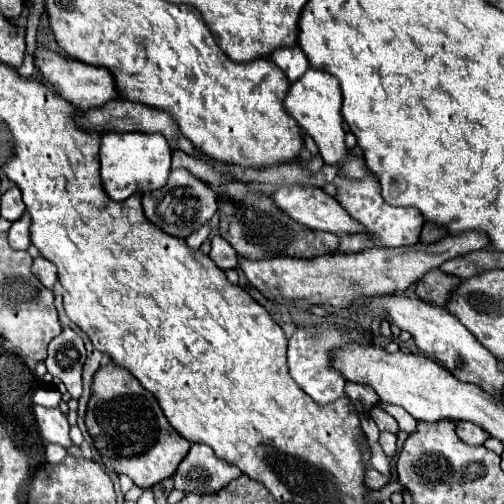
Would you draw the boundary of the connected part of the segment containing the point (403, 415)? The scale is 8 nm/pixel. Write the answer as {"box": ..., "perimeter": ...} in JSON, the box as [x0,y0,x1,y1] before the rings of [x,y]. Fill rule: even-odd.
{"box":[378,402,416,434],"perimeter":[[[378,402],[378,404],[382,404],[382,408],[388,412],[388,414],[392,414],[394,416],[394,420],[398,422],[398,426],[400,426],[400,432],[406,432],[406,434],[412,434],[414,430],[416,430],[416,418],[412,418],[404,408],[400,408],[400,406],[392,406],[392,404],[384,404],[384,402]]]}

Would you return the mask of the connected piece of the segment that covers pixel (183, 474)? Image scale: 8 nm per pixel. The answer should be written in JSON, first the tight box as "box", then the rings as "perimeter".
{"box":[174,444,240,494],"perimeter":[[[192,444],[174,474],[174,488],[184,494],[216,494],[240,474],[240,468],[222,462],[210,446]]]}

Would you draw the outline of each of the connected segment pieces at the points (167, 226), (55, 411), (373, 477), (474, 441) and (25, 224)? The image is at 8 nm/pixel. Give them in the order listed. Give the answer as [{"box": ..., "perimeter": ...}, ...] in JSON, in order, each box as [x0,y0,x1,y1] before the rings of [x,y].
[{"box":[142,168,218,238],"perimeter":[[[176,168],[170,172],[168,182],[162,188],[142,194],[142,208],[146,218],[154,226],[176,238],[186,238],[214,216],[214,212],[218,210],[218,194],[212,190],[212,186],[208,186],[188,170]]]},{"box":[34,406,72,448],"perimeter":[[[36,406],[34,412],[36,412],[36,422],[40,426],[40,434],[44,436],[46,442],[60,444],[64,448],[72,446],[72,440],[68,436],[70,426],[68,426],[66,414],[62,414],[60,408],[42,408],[42,406]]]},{"box":[364,468,388,490],"perimeter":[[[368,468],[366,470],[366,478],[364,478],[364,484],[368,490],[380,490],[384,484],[388,482],[388,478],[384,478],[380,472],[376,472],[374,468]]]},{"box":[456,422,488,446],"perimeter":[[[458,422],[456,424],[456,434],[460,436],[462,442],[466,442],[470,446],[480,446],[488,438],[488,434],[480,426],[476,426],[472,422]]]},{"box":[8,214,30,250],"perimeter":[[[24,214],[20,220],[16,220],[8,232],[8,242],[14,250],[28,250],[30,246],[30,216]]]}]

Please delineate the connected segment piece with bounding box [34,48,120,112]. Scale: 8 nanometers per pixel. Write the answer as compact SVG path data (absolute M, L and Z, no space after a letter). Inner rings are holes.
M36 48L34 62L40 68L44 80L50 82L50 86L62 98L66 98L68 102L72 102L76 108L80 108L84 112L94 110L94 108L104 108L106 102L114 102L120 98L120 92L116 90L112 74L108 74L108 70L104 70L100 66L88 66L80 60L72 60L72 58L64 58L54 52L48 52L46 48Z

